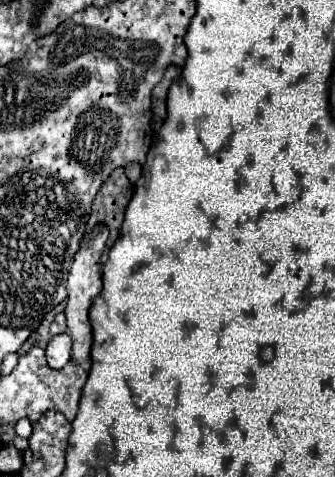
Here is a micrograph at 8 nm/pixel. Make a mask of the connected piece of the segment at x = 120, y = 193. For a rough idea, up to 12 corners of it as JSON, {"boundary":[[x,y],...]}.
{"boundary":[[117,168],[95,196],[87,232],[109,228],[117,240],[123,212],[133,196],[125,170]]}

